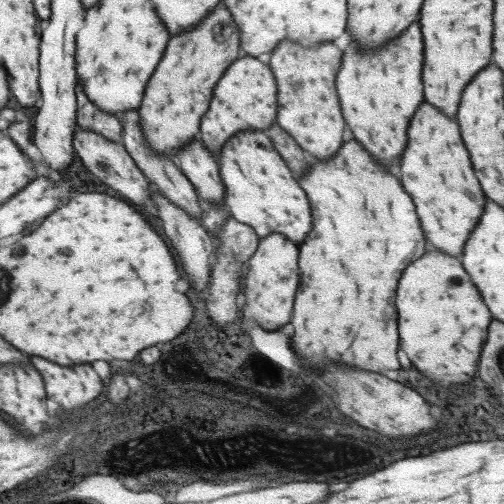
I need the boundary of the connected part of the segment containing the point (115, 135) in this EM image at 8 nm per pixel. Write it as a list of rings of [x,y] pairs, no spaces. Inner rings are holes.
[[[81,84],[74,87],[76,96],[76,126],[87,132],[95,132],[99,136],[103,136],[109,142],[121,143],[121,125],[117,122],[115,114],[109,112],[101,112],[99,108],[87,100],[87,96],[83,94]]]

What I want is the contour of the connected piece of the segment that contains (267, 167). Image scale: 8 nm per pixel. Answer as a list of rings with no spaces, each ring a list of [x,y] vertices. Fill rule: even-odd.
[[[243,132],[225,142],[219,152],[219,176],[223,183],[223,200],[229,214],[240,223],[253,229],[258,239],[268,234],[280,234],[285,240],[291,240],[295,246],[303,242],[307,232],[311,230],[311,212],[304,190],[292,176],[290,168],[284,163],[276,150],[273,150],[269,138],[261,132]]]

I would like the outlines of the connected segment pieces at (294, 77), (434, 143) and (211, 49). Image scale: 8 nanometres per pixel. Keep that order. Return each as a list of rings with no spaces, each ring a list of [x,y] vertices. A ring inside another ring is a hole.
[[[283,40],[269,56],[268,66],[276,82],[277,126],[314,160],[329,160],[343,142],[343,118],[335,90],[341,54],[333,41],[305,48],[293,40]]]
[[[419,104],[419,110],[415,111],[415,116],[411,116],[409,126],[407,126],[407,144],[401,152],[399,160],[401,170],[401,186],[403,190],[411,196],[415,204],[415,213],[419,220],[419,228],[423,232],[423,238],[427,243],[427,248],[433,246],[433,249],[447,254],[447,256],[461,257],[463,244],[467,236],[474,230],[481,212],[483,212],[484,196],[471,168],[469,154],[459,136],[459,126],[456,119],[443,116],[439,108],[433,108],[429,104]]]
[[[221,3],[213,8],[203,20],[199,20],[199,24],[195,24],[193,28],[189,28],[187,32],[179,32],[175,36],[168,36],[163,56],[159,60],[159,64],[155,66],[154,72],[148,79],[143,91],[143,96],[138,106],[139,112],[139,130],[147,142],[147,146],[157,152],[157,154],[165,154],[171,158],[175,152],[191,142],[197,132],[199,132],[199,120],[203,116],[203,112],[207,110],[207,104],[211,100],[211,90],[223,75],[226,68],[241,56],[239,48],[239,28],[231,18],[231,12]]]

